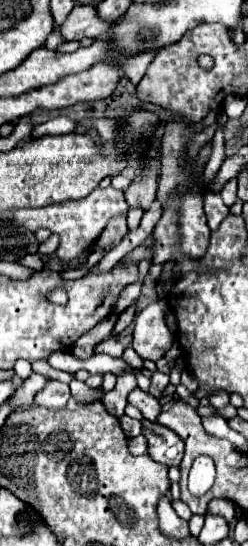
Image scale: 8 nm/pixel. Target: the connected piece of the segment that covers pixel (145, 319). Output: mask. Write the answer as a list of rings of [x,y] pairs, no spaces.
[[[158,299],[156,303],[142,309],[134,321],[134,341],[132,347],[142,359],[158,361],[172,347],[174,335],[164,323],[168,311],[168,301]]]

